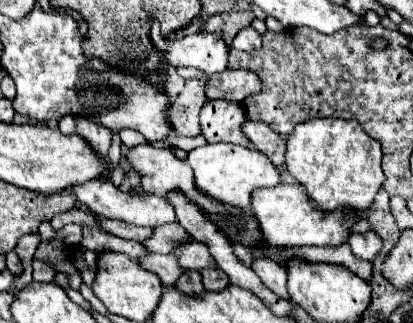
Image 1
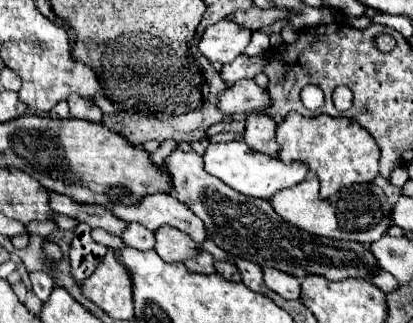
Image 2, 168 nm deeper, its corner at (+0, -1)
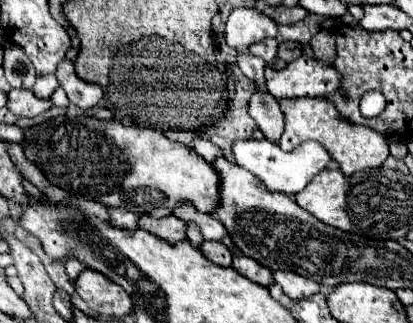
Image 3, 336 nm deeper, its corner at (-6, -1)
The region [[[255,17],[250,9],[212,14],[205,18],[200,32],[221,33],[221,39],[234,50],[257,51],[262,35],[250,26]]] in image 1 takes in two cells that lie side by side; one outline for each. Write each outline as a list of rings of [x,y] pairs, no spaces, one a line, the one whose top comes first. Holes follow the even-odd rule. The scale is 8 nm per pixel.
[[[250,9],[212,14],[205,18],[205,22],[200,26],[200,32],[221,33],[221,39],[225,44],[230,45],[235,35],[242,28],[249,27],[255,17]]]
[[[251,26],[242,28],[235,35],[229,46],[234,50],[257,51],[262,46],[262,35]]]

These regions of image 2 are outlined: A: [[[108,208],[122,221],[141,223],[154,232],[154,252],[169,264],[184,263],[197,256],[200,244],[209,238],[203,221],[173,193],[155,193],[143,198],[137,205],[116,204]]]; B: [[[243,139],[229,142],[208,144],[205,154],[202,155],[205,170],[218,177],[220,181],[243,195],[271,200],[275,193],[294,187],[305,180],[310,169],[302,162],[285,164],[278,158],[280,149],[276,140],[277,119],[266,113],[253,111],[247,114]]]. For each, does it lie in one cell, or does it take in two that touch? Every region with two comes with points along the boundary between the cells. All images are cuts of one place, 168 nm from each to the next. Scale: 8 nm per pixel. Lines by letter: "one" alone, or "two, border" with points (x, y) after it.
A: two, border (153, 231), (163, 224), (168, 224), (187, 234), (198, 246)
B: two, border (242, 139), (256, 150), (277, 156)

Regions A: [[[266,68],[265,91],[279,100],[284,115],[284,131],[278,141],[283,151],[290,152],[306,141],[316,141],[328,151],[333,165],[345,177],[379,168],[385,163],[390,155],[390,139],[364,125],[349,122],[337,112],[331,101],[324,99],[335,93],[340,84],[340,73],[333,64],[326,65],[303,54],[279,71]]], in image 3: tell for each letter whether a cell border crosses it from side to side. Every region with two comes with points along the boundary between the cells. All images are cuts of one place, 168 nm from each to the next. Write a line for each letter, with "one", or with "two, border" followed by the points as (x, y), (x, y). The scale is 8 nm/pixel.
A: two, border (323, 98), (307, 95), (279, 100)

